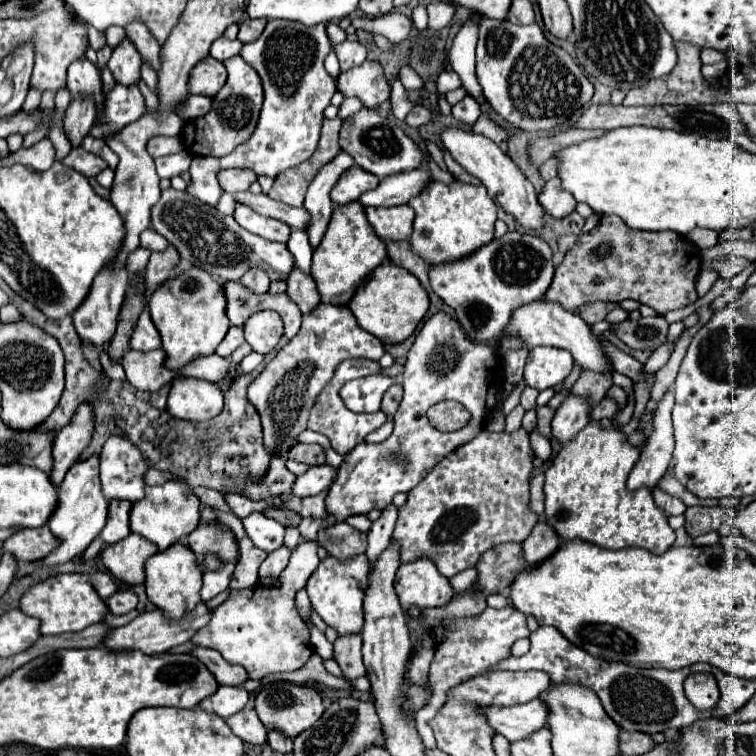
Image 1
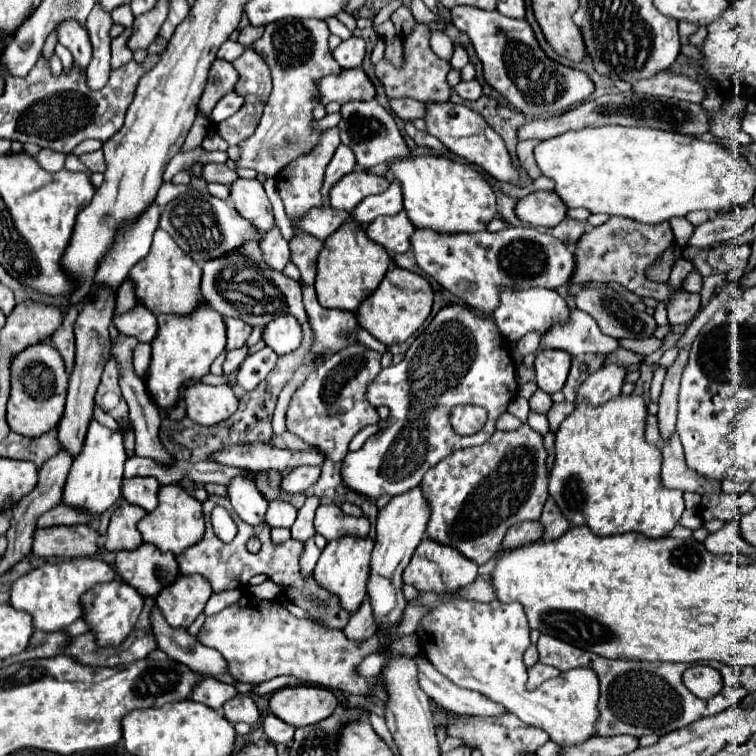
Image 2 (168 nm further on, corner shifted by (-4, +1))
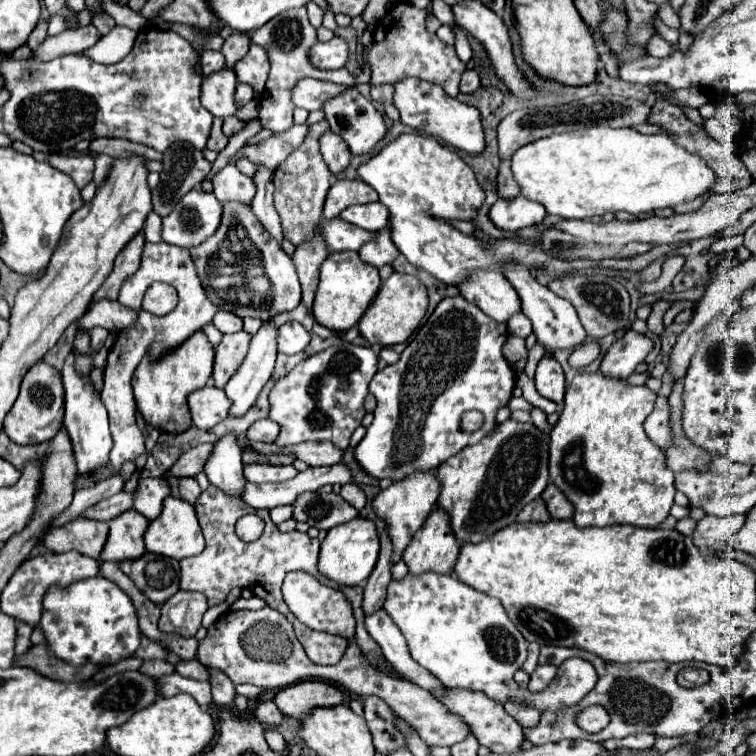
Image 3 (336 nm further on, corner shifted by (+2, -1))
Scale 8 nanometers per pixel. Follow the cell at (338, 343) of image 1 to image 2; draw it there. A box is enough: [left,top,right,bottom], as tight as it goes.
[302,286,356,356]

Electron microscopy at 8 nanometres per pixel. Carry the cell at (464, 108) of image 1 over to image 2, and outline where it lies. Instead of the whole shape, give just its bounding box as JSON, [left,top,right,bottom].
[454,80,482,100]

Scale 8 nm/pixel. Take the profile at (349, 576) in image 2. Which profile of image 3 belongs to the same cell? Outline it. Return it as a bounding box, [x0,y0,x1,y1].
[318,518,380,586]

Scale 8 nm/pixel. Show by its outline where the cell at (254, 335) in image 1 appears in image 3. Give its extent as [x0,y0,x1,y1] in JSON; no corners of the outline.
[278,322,310,354]

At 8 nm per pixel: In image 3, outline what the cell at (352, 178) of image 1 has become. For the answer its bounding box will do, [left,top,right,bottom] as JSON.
[322,180,378,218]

